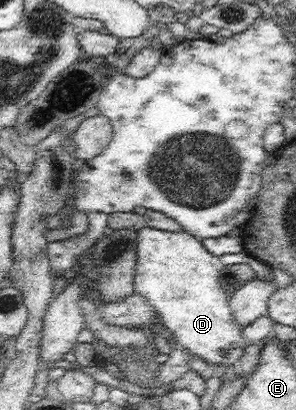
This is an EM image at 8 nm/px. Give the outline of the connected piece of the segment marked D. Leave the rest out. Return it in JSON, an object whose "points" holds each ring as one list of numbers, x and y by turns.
{"points":[[152,227,141,228,136,244,136,270,134,274,134,290,151,304,160,320,172,332,176,345,190,354,203,358,215,366,233,365,246,350,246,339,242,337,242,328,234,320,229,305,229,295,221,285,223,267,219,257,214,256,202,244,201,239,185,230,166,231]]}

